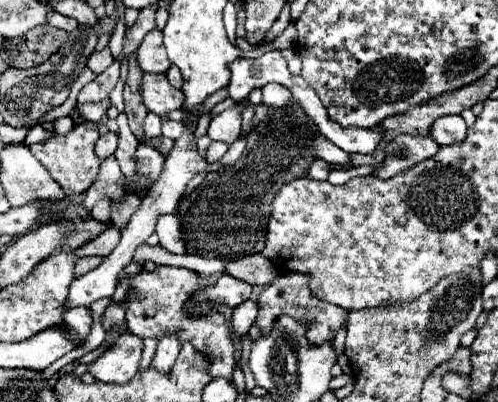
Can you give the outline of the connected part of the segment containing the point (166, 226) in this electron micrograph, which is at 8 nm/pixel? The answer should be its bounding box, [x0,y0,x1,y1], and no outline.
[156,214,186,254]

